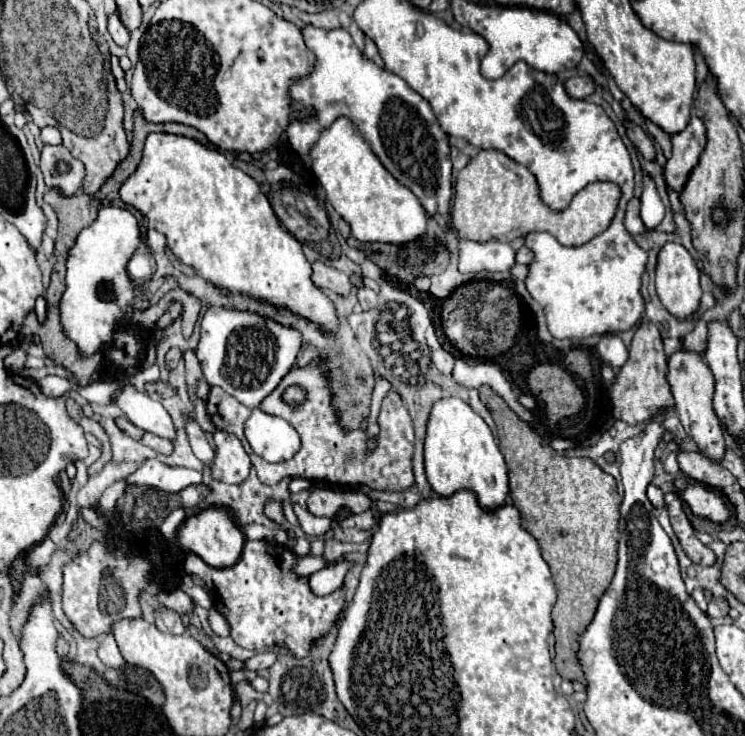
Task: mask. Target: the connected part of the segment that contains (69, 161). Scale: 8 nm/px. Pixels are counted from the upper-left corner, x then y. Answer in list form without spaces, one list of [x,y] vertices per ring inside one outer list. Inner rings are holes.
[[[45,144],[41,150],[41,172],[49,188],[61,188],[63,194],[73,196],[83,184],[83,164],[67,152],[67,148]]]

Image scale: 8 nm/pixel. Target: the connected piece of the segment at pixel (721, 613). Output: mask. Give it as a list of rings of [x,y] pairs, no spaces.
[[[713,598],[713,600],[709,602],[707,616],[711,616],[711,618],[725,618],[727,612],[729,612],[727,600],[723,600],[723,598]]]

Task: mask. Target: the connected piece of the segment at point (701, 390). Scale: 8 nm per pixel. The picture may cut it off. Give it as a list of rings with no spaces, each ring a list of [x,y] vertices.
[[[679,350],[669,358],[667,366],[667,380],[671,384],[671,392],[675,396],[675,410],[679,414],[679,420],[685,428],[685,432],[691,436],[691,440],[697,444],[699,452],[707,456],[713,462],[723,460],[725,456],[725,438],[723,438],[723,428],[719,424],[719,418],[715,416],[713,410],[713,376],[711,370],[707,368],[705,360],[701,354]]]

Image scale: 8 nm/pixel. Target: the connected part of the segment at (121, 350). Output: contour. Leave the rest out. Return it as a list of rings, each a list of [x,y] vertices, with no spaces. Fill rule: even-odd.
[[[105,206],[99,210],[97,220],[79,234],[67,260],[67,290],[61,298],[61,322],[65,332],[83,354],[91,356],[101,350],[117,378],[133,378],[139,372],[139,360],[143,356],[143,338],[139,332],[129,324],[119,326],[127,306],[149,306],[147,300],[141,300],[141,290],[135,288],[125,270],[139,242],[141,230],[135,214],[127,208]],[[101,284],[111,288],[111,298],[99,294]]]

